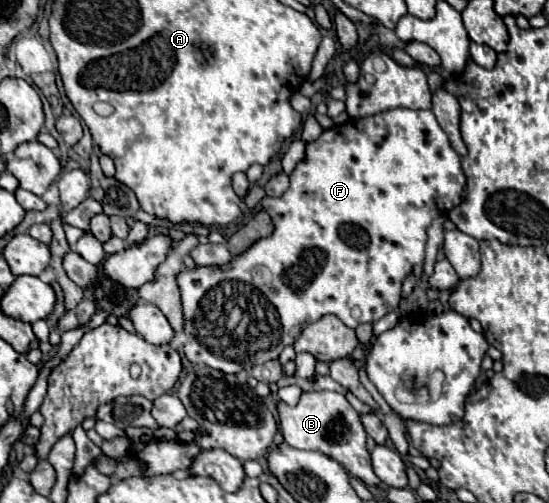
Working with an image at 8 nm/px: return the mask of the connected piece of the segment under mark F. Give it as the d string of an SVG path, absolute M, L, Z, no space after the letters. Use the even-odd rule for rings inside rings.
M405 107L389 109L389 111L381 111L381 113L377 113L377 115L363 117L363 119L349 119L349 121L345 121L343 125L333 125L331 129L325 129L325 131L319 135L319 139L307 143L307 147L305 147L305 157L303 157L303 161L299 161L299 165L297 165L295 171L289 175L289 179L291 179L291 187L289 187L281 197L265 197L265 199L261 201L263 209L271 215L273 225L275 225L275 231L273 231L269 237L255 241L247 251L243 251L243 253L231 257L231 261L225 263L225 265L219 265L219 267L203 267L203 265L195 265L195 269L183 269L183 271L177 275L177 285L179 285L179 291L181 291L181 303L183 303L185 335L187 335L187 341L185 341L185 357L187 357L191 363L205 363L207 367L219 369L219 371L223 371L223 373L239 373L239 371L251 369L251 367L255 367L255 365L263 365L265 361L273 361L273 359L277 359L279 353L281 353L287 345L293 345L293 343L295 343L295 339L301 335L301 331L303 331L305 325L315 323L317 319L321 319L321 317L327 315L327 313L337 315L345 325L347 325L347 321L351 321L353 325L359 325L359 323L375 323L377 319L381 319L383 315L387 315L389 311L393 311L393 309L399 305L399 299L401 299L401 281L403 281L405 275L413 269L413 265L425 261L427 229L429 229L429 225L431 225L431 221L437 219L437 217L441 217L441 215L445 215L451 207L457 207L457 205L463 201L463 199L461 199L461 193L463 193L463 187L465 187L465 173L463 173L463 169L461 169L461 157L459 157L459 155L455 153L455 149L449 145L449 139L447 139L447 135L445 135L445 131L439 127L439 123L437 123L433 111L413 111L413 109L405 109Z

